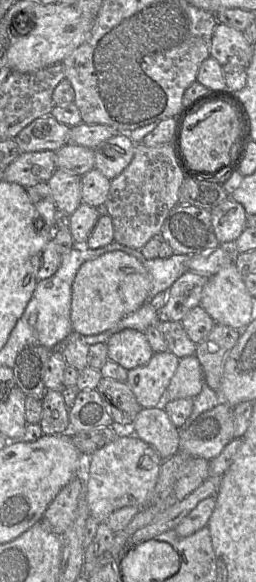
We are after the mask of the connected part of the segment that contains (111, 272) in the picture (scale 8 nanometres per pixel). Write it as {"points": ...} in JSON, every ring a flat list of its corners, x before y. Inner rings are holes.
{"points":[[107,252,84,262,72,284,71,323,78,335,97,335,116,325,123,317,150,301,152,276,135,257,123,252]]}

